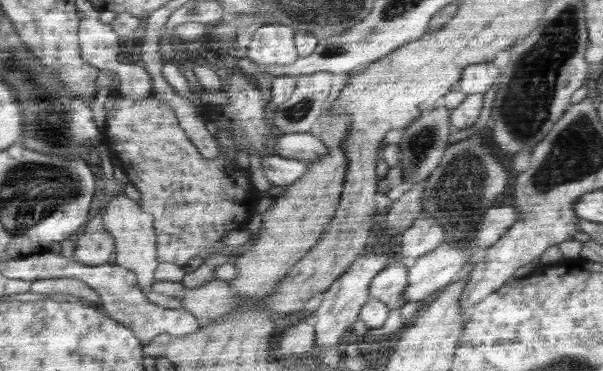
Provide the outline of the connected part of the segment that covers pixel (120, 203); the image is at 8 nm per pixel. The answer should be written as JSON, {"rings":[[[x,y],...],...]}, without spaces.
{"rings":[[[124,195],[111,200],[102,210],[103,229],[117,239],[116,265],[134,271],[139,287],[147,291],[156,281],[154,273],[161,264],[157,257],[157,233],[154,233],[150,213],[144,213],[136,201]]]}

